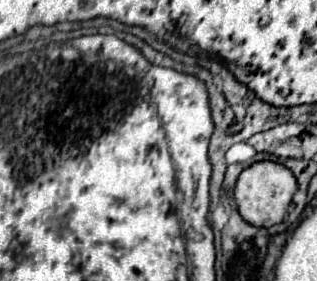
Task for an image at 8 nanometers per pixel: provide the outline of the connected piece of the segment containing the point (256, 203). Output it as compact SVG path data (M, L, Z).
M255 162L241 172L233 190L233 198L245 222L269 228L283 222L287 206L291 204L295 192L297 192L297 180L293 178L293 172L289 168L285 168L279 162Z

